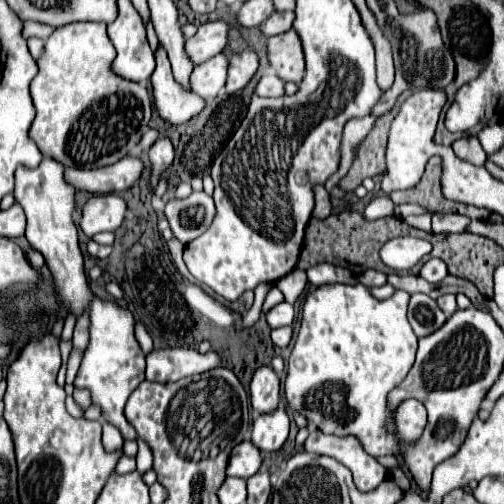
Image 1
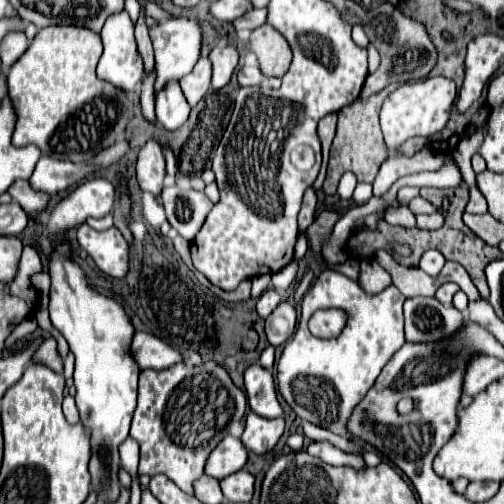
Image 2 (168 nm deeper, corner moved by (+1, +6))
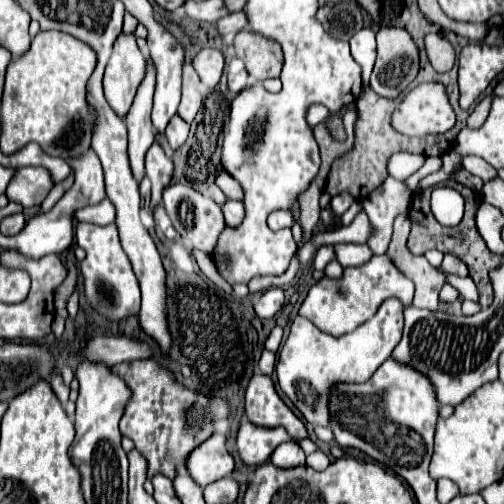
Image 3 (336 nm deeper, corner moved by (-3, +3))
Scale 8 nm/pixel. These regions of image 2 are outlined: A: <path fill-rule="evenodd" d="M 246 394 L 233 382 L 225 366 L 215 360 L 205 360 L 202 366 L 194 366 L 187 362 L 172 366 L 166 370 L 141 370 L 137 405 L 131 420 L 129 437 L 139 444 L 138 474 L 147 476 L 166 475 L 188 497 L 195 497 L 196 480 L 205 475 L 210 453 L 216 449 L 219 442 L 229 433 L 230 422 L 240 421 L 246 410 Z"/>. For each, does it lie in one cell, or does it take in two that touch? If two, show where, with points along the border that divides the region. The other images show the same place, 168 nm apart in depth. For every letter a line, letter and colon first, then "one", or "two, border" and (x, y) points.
A: one

